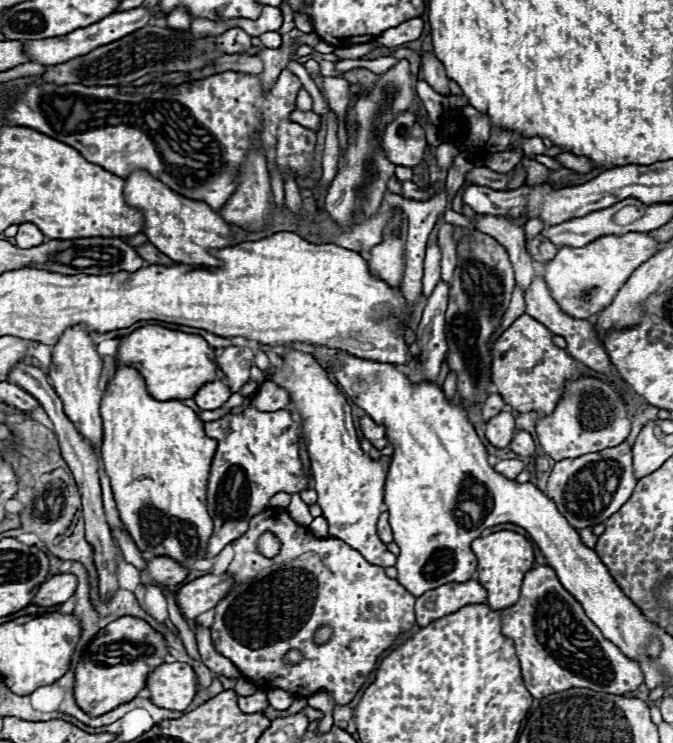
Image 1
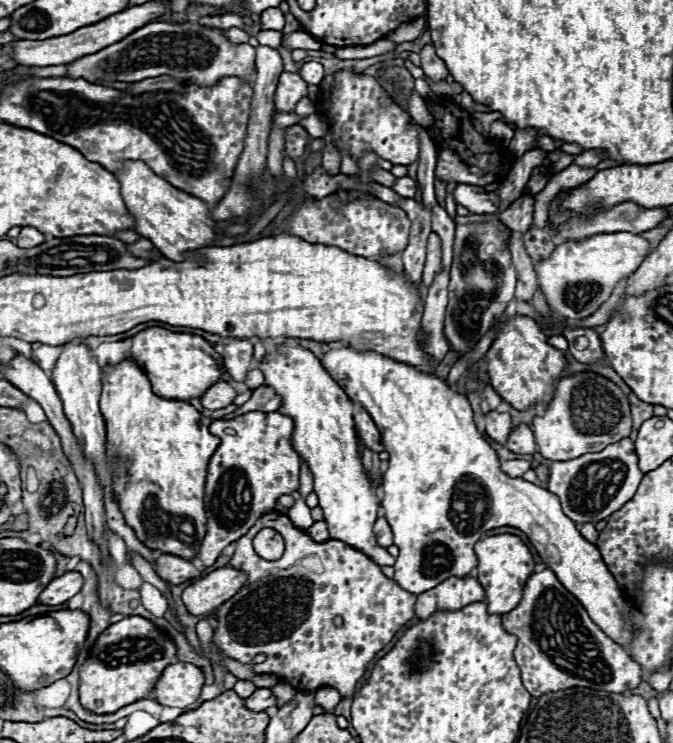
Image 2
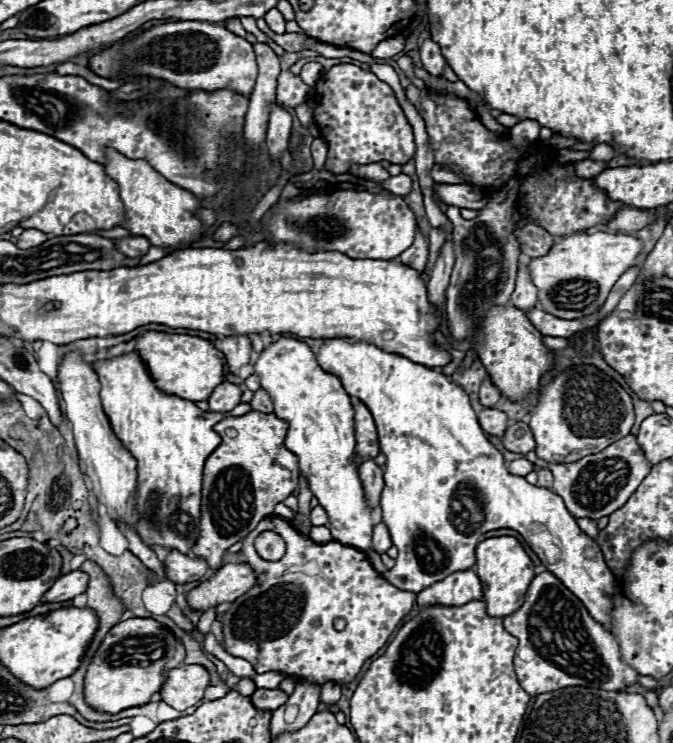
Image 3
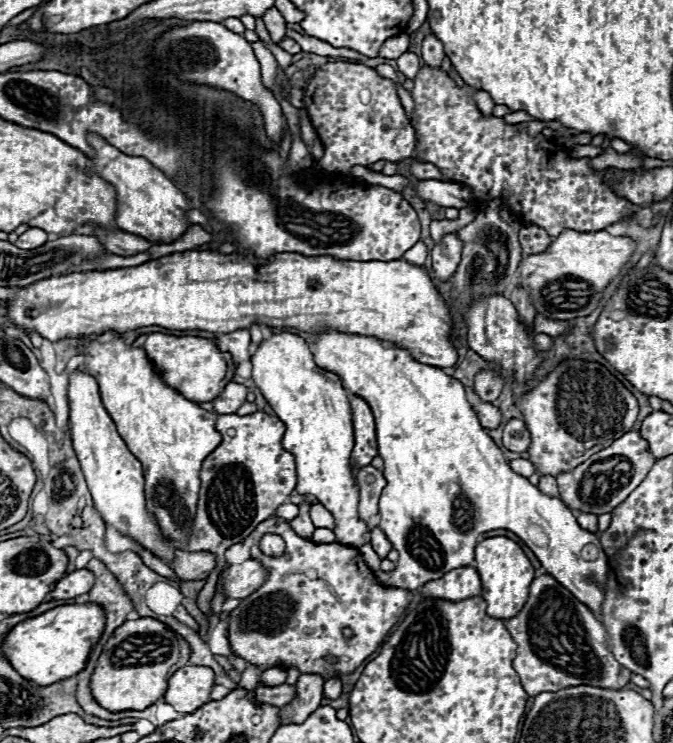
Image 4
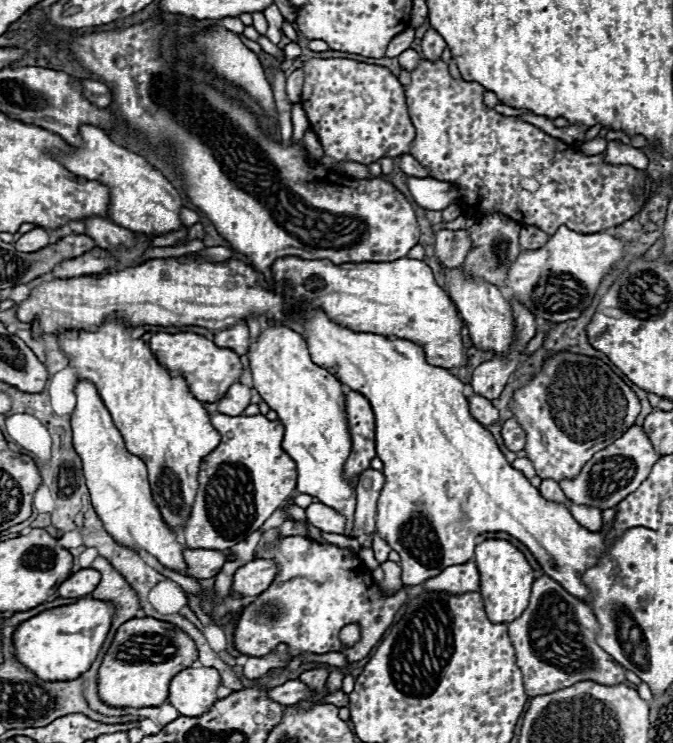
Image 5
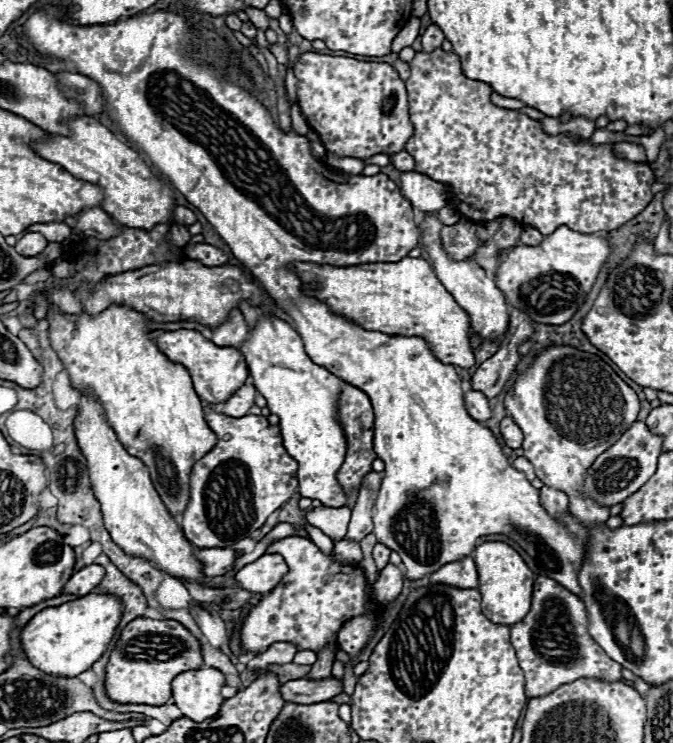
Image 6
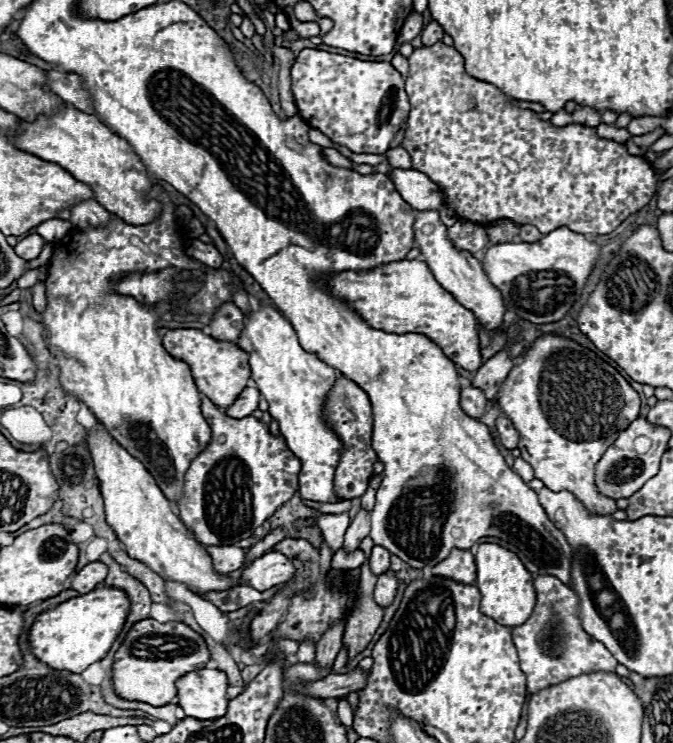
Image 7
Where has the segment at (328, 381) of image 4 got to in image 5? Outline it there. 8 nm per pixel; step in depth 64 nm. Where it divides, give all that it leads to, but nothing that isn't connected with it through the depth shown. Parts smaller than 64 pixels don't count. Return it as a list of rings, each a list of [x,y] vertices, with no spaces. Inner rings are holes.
[[[270,322],[254,344],[256,350],[246,352],[254,376],[254,388],[270,410],[278,412],[278,418],[284,424],[282,448],[298,466],[296,490],[300,494],[316,496],[322,504],[348,516],[348,530],[344,534],[350,538],[356,494],[342,478],[342,466],[350,454],[342,384],[336,376],[310,360],[306,340],[284,324]]]

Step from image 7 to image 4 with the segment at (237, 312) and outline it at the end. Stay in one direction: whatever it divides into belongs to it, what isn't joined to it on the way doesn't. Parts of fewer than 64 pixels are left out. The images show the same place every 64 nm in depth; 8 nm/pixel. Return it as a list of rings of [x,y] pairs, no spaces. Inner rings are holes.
[[[234,330],[234,332],[228,332],[228,334],[220,334],[216,344],[218,344],[220,350],[230,352],[236,364],[250,358],[250,352],[248,352],[250,332],[248,330]]]

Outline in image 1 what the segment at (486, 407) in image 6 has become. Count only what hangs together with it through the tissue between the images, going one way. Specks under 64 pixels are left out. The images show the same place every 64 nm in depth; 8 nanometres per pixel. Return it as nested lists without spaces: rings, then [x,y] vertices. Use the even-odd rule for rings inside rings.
[[[500,412],[486,422],[486,438],[496,448],[506,448],[514,436],[514,416],[510,412]]]

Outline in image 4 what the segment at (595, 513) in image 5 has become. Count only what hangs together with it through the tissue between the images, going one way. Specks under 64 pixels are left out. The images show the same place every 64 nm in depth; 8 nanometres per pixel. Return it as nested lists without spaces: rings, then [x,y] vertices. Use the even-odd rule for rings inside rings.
[[[574,510],[578,524],[588,530],[588,532],[596,532],[598,530],[598,516],[596,514],[580,514],[580,510]]]

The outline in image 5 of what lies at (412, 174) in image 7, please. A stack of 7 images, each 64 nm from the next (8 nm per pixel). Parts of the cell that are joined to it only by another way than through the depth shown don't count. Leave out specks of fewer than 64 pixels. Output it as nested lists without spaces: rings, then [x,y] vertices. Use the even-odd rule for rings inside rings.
[[[408,176],[406,186],[414,202],[424,210],[444,210],[446,206],[458,202],[458,190],[450,182]]]

